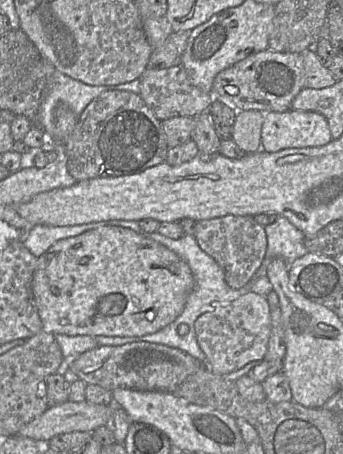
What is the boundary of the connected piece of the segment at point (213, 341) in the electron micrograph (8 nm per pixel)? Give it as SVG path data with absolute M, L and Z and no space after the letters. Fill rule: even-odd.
M249 291L230 304L222 304L201 314L194 327L208 368L215 374L225 375L264 359L271 335L270 307L265 297Z

